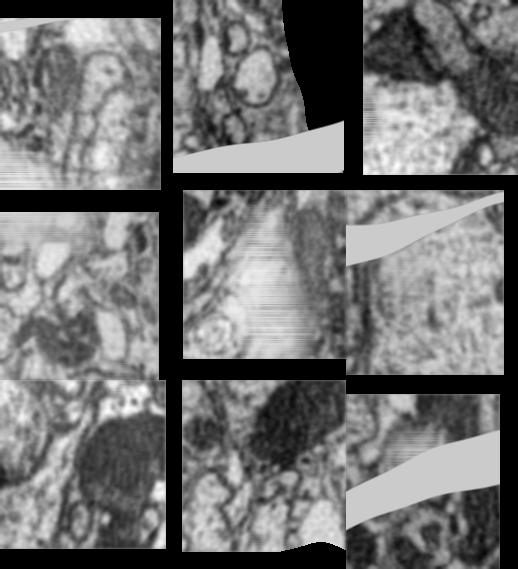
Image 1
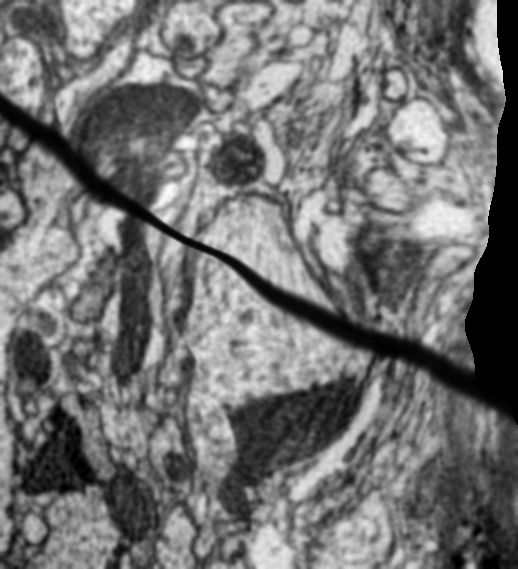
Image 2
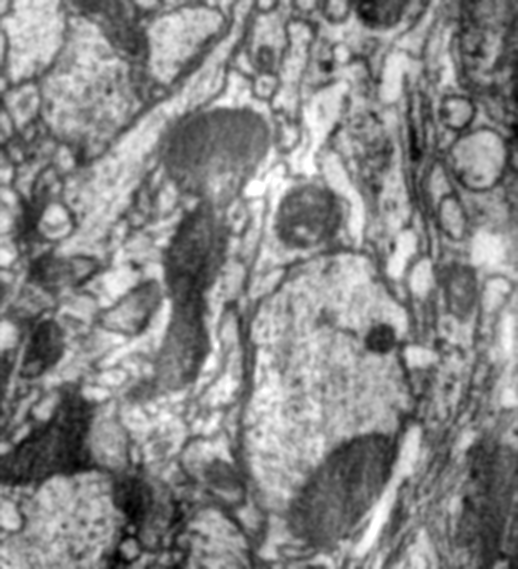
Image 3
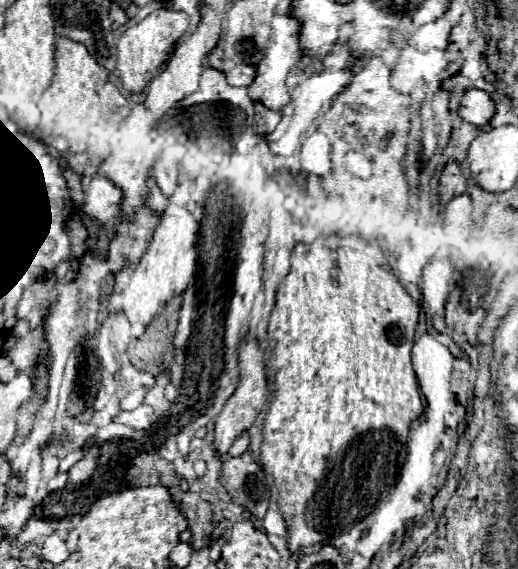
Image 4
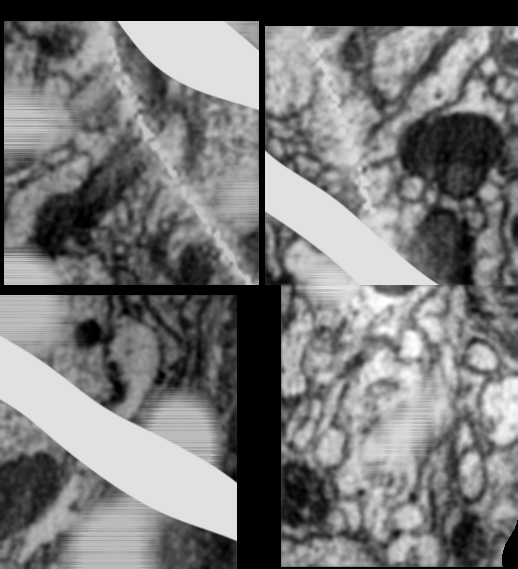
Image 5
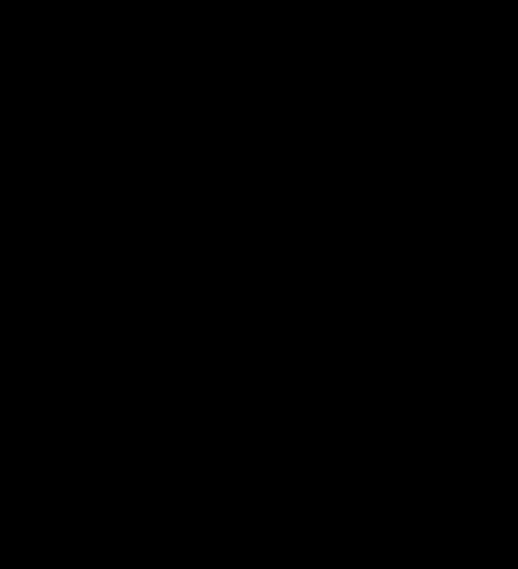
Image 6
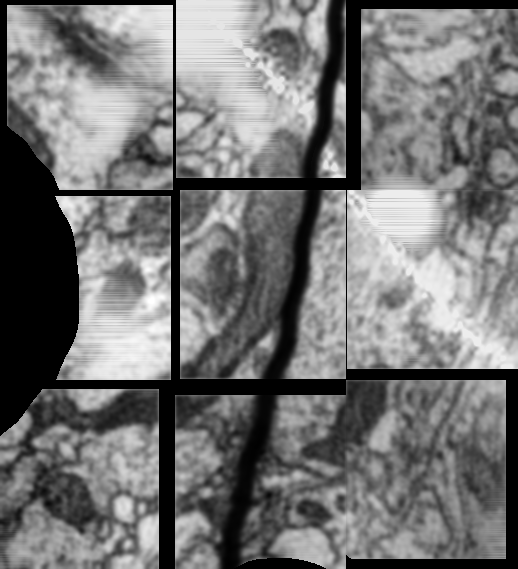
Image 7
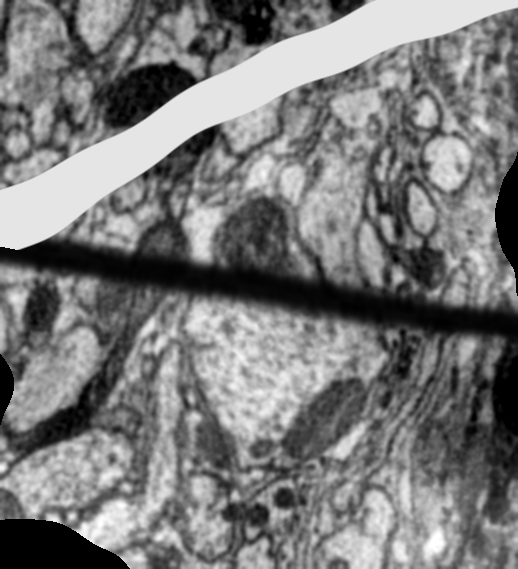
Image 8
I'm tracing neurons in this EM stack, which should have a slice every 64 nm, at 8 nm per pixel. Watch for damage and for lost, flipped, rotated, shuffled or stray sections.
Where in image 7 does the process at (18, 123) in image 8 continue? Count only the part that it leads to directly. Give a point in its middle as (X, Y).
(157, 99)

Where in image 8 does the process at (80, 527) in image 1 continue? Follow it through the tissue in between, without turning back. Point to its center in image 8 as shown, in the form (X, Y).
(131, 192)

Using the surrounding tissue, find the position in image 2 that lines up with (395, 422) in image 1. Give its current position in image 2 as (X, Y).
(99, 252)

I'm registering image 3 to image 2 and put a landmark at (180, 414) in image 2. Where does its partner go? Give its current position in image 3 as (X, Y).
(237, 424)

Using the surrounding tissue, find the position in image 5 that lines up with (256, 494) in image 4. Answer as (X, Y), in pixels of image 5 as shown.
(196, 261)

